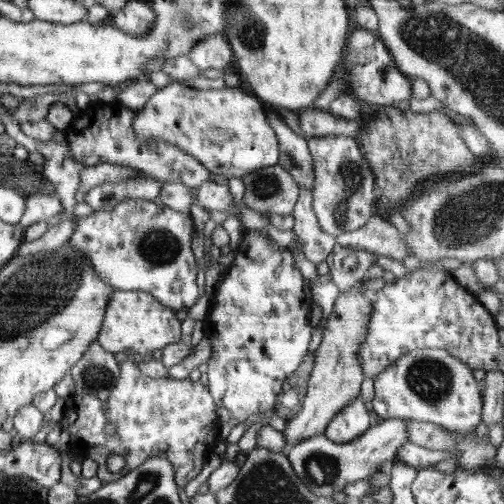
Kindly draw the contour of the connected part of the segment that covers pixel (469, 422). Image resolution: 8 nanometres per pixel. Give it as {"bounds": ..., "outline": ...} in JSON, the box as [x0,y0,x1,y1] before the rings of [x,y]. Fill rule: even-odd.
{"bounds":[372,348,483,434],"outline":[[[421,348],[403,355],[374,378],[372,408],[383,419],[412,419],[439,424],[451,434],[467,434],[480,424],[483,394],[472,369],[447,350]]]}

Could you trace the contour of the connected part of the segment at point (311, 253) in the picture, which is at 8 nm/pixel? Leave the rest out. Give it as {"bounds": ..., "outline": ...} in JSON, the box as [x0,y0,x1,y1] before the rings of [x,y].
{"bounds":[293,189,336,264],"outline":[[[300,189],[293,209],[293,231],[299,236],[301,249],[307,260],[320,264],[327,260],[336,243],[335,238],[322,231],[320,223],[313,212],[313,192],[308,189]]]}

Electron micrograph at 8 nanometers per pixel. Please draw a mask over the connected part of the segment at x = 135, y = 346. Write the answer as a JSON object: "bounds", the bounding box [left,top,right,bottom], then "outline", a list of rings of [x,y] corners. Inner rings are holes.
{"bounds":[97,289,181,358],"outline":[[[116,289],[106,305],[97,341],[112,355],[132,350],[135,356],[141,358],[180,341],[180,337],[181,320],[176,318],[176,311],[160,304],[147,292]]]}

